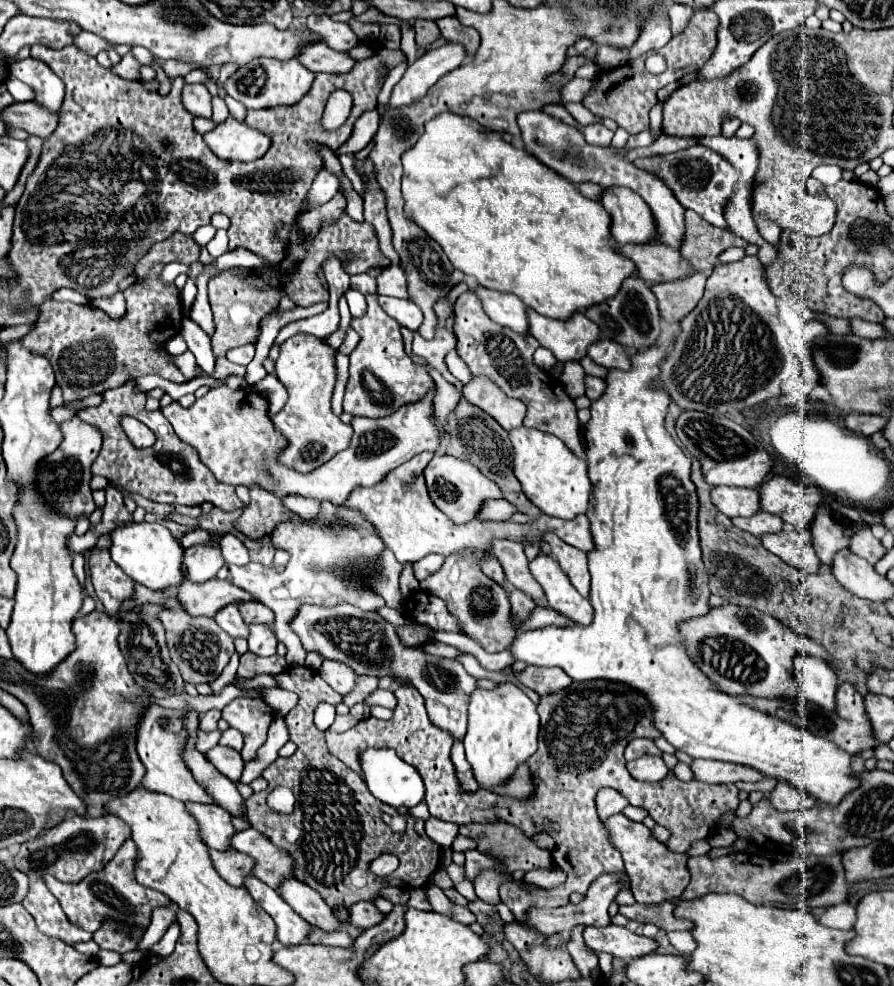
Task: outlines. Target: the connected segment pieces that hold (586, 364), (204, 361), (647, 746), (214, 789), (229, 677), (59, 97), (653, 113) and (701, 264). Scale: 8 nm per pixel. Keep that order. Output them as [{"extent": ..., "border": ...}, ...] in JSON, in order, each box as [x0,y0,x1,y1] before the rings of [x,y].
[{"extent":[580,355,608,379],"border":[[[588,355],[581,359],[580,364],[583,366],[587,375],[599,377],[601,379],[605,379],[607,376],[608,370],[605,367],[593,362]]]},{"extent":[181,318,215,374],"border":[[[183,318],[181,334],[185,336],[189,350],[195,354],[197,366],[205,373],[211,374],[215,366],[215,356],[213,356],[213,348],[211,348],[211,338],[209,338],[191,318]]]},{"extent":[625,738,661,760],"border":[[[635,738],[627,744],[625,748],[625,760],[635,760],[641,758],[645,754],[653,754],[653,756],[661,756],[661,750],[653,744],[653,740],[649,738]]]},{"extent":[183,712,243,816],"border":[[[185,712],[183,720],[185,720],[185,730],[189,732],[189,742],[183,750],[183,756],[185,756],[185,762],[189,764],[191,772],[205,786],[205,790],[217,800],[219,806],[223,806],[233,816],[241,816],[243,798],[241,798],[237,786],[229,778],[221,776],[221,772],[217,772],[217,768],[213,768],[209,764],[205,754],[195,750],[195,732],[197,732],[197,724],[199,724],[197,712]]]},{"extent":[211,652,239,694],"border":[[[235,652],[231,657],[231,662],[227,664],[227,668],[225,668],[225,670],[221,672],[221,676],[211,684],[211,688],[213,688],[213,692],[215,692],[215,694],[217,694],[217,692],[221,692],[227,684],[231,684],[231,682],[233,682],[235,672],[237,672],[237,666],[239,666],[239,655]]]},{"extent":[11,60,65,110],"border":[[[21,60],[11,66],[11,76],[29,84],[35,90],[35,102],[49,108],[59,110],[65,98],[65,84],[53,74],[53,70],[41,60]]]},{"extent":[649,102,662,138],"border":[[[658,102],[650,111],[650,127],[649,129],[653,131],[655,138],[662,134],[661,123],[662,123],[662,103]]]},{"extent":[681,210,747,274],"border":[[[685,210],[685,240],[681,242],[681,256],[699,272],[709,274],[719,262],[717,256],[731,246],[745,248],[747,242],[729,230],[709,226],[701,216],[693,214],[693,210]]]}]

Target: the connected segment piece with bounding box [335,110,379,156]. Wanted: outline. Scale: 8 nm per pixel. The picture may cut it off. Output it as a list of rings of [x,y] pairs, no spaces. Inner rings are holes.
[[[377,110],[363,112],[359,116],[359,120],[355,122],[355,128],[353,128],[351,138],[341,148],[335,150],[335,156],[341,156],[341,154],[357,154],[359,150],[363,150],[371,142],[373,134],[377,130],[377,124],[379,124],[379,112]]]

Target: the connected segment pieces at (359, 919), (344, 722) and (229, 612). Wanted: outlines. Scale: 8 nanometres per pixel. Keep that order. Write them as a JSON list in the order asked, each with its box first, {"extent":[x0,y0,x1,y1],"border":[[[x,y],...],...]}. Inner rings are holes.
[{"extent":[349,900,385,928],"border":[[[373,900],[353,904],[353,906],[349,906],[349,910],[351,910],[349,922],[359,926],[359,928],[371,928],[385,918],[385,914],[379,912],[379,908],[373,904]]]},{"extent":[329,714,359,733],"border":[[[351,714],[336,715],[335,721],[329,729],[338,733],[342,733],[350,728],[353,728],[357,722],[359,722],[359,720],[357,720],[357,718],[353,718]]]},{"extent":[215,604,249,638],"border":[[[229,604],[227,608],[221,608],[221,610],[215,614],[215,620],[217,620],[217,624],[219,624],[229,636],[233,636],[233,638],[249,638],[249,628],[247,628],[247,624],[243,622],[239,610],[237,610],[233,604]]]}]

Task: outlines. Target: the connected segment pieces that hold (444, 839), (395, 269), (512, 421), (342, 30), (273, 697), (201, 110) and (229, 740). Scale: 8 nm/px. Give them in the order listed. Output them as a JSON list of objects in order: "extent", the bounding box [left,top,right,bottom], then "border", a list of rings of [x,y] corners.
[{"extent":[425,818,459,848],"border":[[[429,818],[425,822],[425,834],[437,842],[441,848],[451,848],[453,840],[457,838],[459,834],[459,826],[451,824],[451,822],[441,822],[437,818]]]},{"extent":[377,266,409,298],"border":[[[389,266],[383,268],[377,276],[379,282],[379,294],[383,296],[395,296],[395,298],[409,298],[407,294],[407,280],[401,266]]]},{"extent":[463,376,525,432],"border":[[[473,376],[473,380],[463,386],[463,398],[493,416],[507,432],[523,426],[525,404],[511,396],[503,396],[501,388],[491,384],[487,376]]]},{"extent":[307,14,359,52],"border":[[[311,14],[307,18],[307,28],[321,34],[325,44],[331,46],[333,50],[339,52],[349,52],[351,48],[359,46],[359,38],[357,34],[349,28],[349,24],[345,22],[333,22],[329,16],[315,16]]]},{"extent":[261,688,297,716],"border":[[[269,688],[261,692],[263,700],[275,710],[277,716],[285,716],[291,708],[297,706],[297,694],[283,688]]]},{"extent":[181,84,211,118],"border":[[[185,84],[181,90],[181,102],[193,118],[211,118],[211,94],[205,84]]]},{"extent":[219,728,243,752],"border":[[[229,728],[229,730],[225,730],[225,732],[223,732],[223,736],[221,736],[219,744],[221,744],[221,746],[231,746],[233,750],[241,752],[241,748],[243,748],[243,736],[241,736],[241,732],[239,732],[239,730]]]}]

